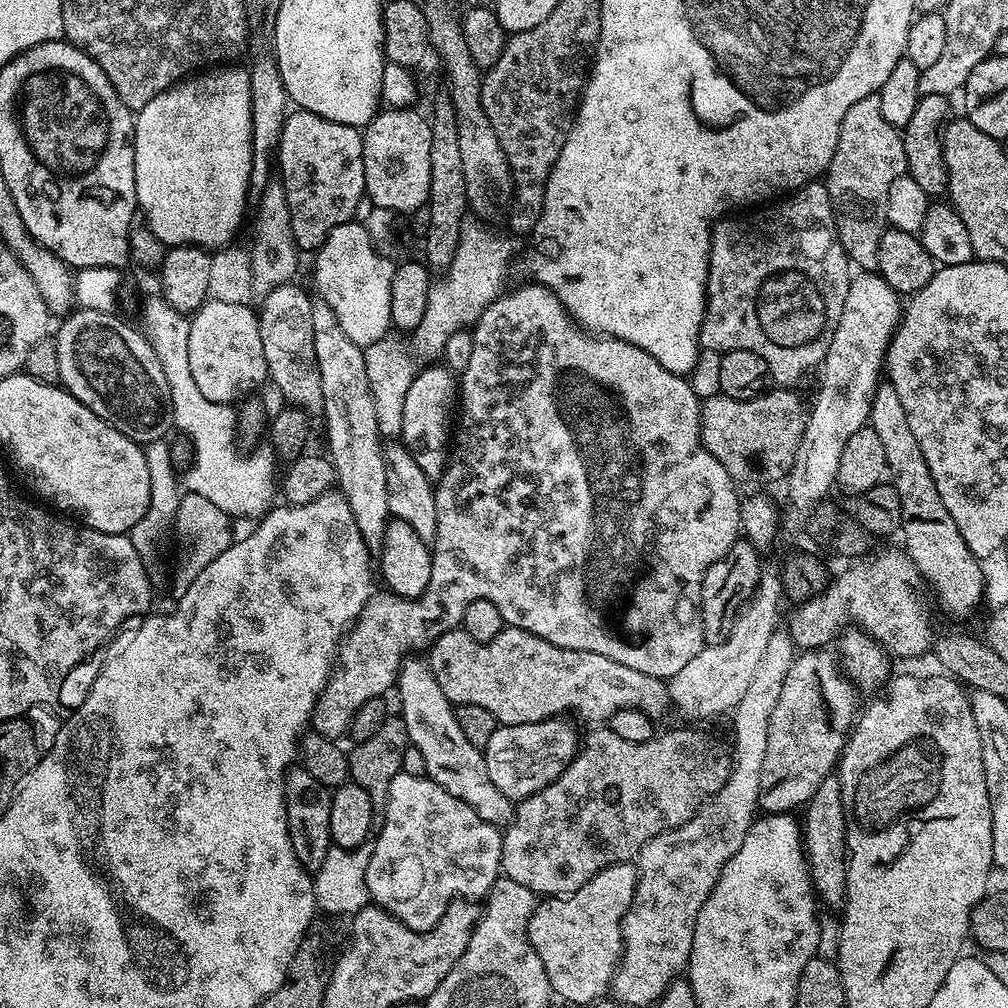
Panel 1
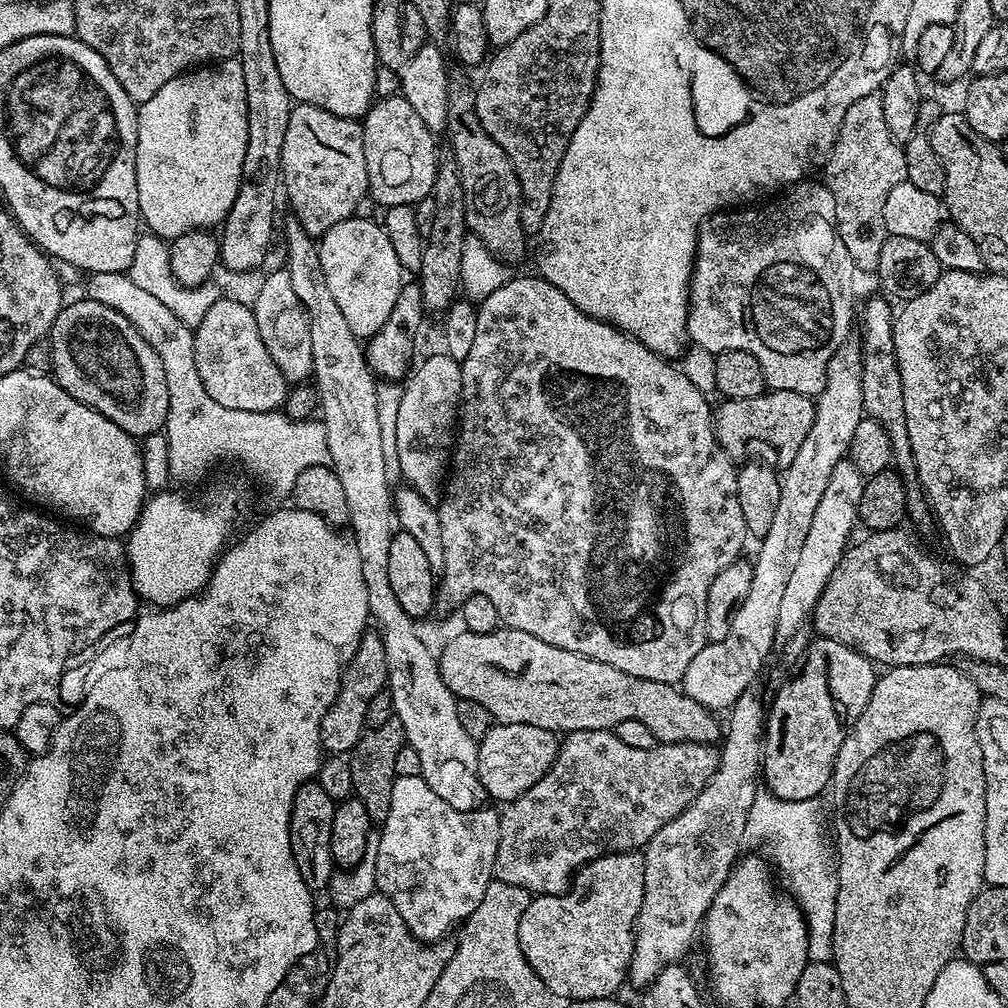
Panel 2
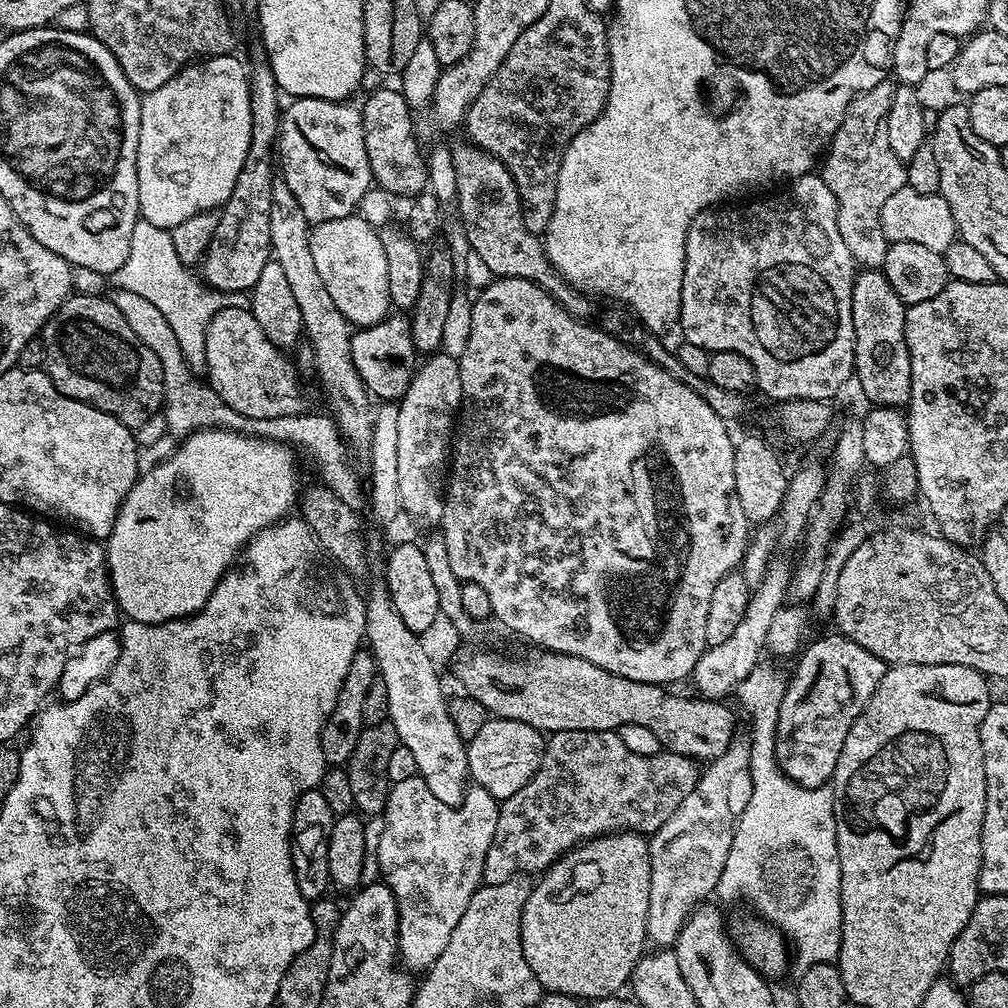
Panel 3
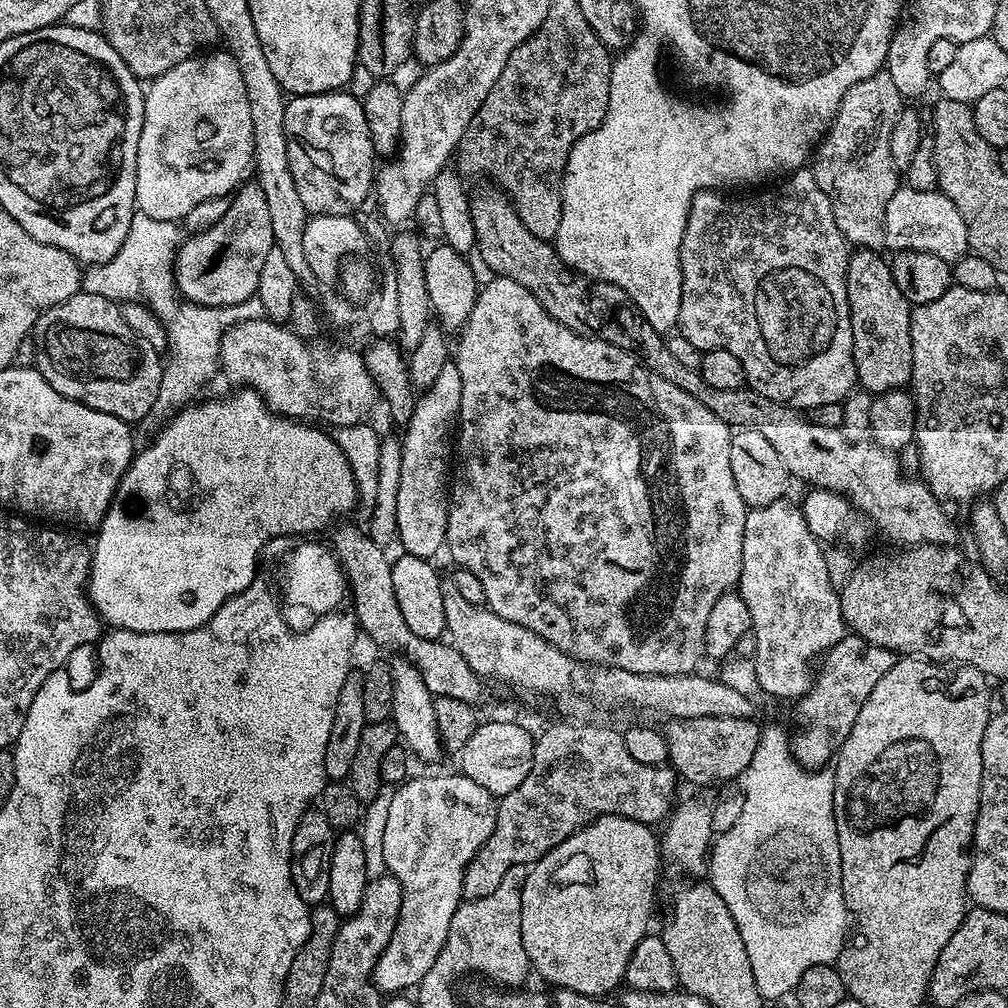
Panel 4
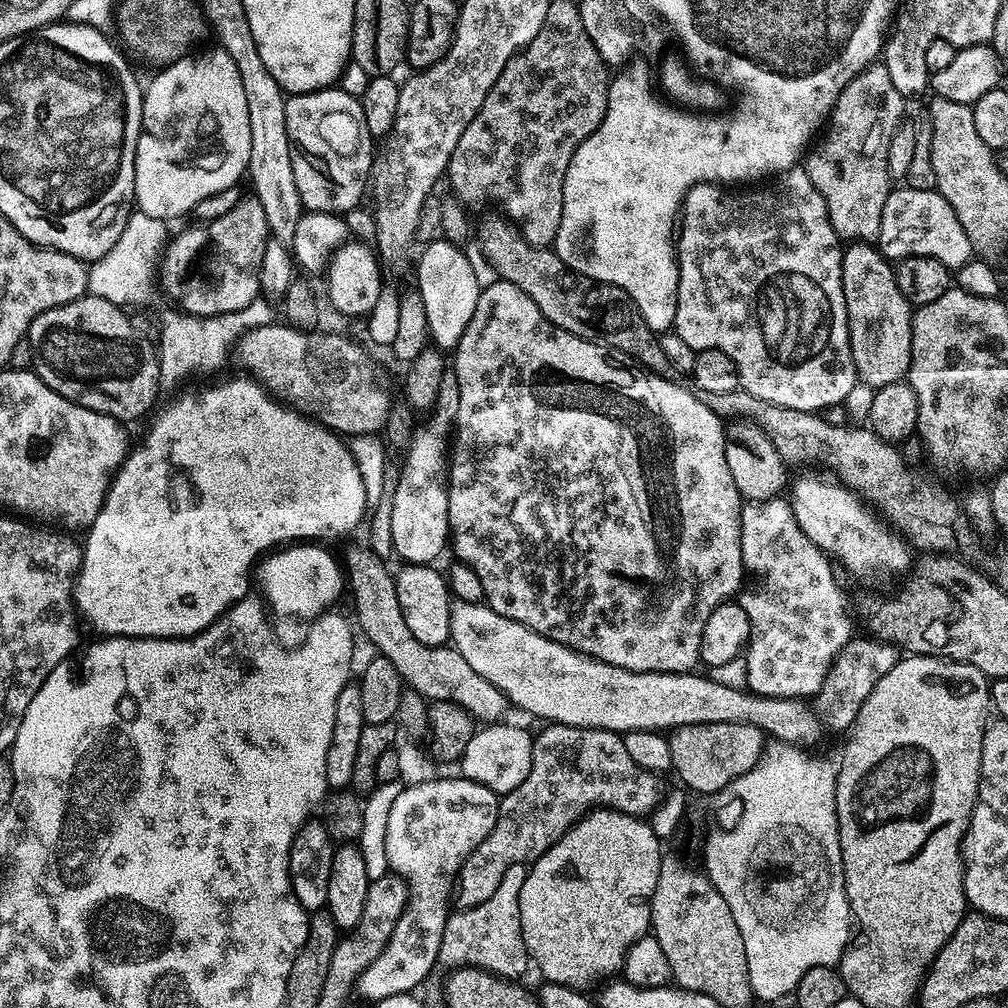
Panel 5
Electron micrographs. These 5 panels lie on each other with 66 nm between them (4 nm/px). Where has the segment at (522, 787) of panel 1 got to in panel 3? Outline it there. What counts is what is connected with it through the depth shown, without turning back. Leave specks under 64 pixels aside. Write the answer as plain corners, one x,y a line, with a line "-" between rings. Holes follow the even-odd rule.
489,718
482,730
467,741
469,777
475,787
485,788
497,802
502,802
510,798
510,794
518,794
518,790
530,782
540,768
545,743
542,733
534,726
526,726
526,722

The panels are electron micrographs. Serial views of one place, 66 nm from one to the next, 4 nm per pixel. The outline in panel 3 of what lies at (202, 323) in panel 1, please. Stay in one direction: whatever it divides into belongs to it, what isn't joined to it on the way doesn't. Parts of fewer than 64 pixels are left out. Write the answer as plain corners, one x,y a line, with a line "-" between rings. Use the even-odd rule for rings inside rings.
224,308
213,318
205,336
206,380
213,390
238,414
247,420
273,420
283,416
299,416
305,411
304,396
300,393
300,376
296,368
287,360
285,353
277,348
262,332
262,326
245,308

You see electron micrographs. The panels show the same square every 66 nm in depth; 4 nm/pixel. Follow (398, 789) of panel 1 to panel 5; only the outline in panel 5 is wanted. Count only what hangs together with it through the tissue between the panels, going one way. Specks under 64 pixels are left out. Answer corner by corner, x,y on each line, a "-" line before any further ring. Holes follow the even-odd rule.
437,778
421,784
409,784
403,787
394,801
386,827
386,858
389,869
394,870
395,875
403,878
408,885
408,905
402,910
397,925
390,934
390,942
386,942
382,954
378,954
378,958
374,958
374,962
370,962
366,970
362,970
354,983
355,991
360,991
364,1000
377,1002
390,998
391,995
415,993
415,988
431,974
432,967
437,967
442,930
446,930
450,915
448,894
451,886
453,889
454,877
464,864
464,857
475,850
478,842
482,842
486,834
490,834
490,830
494,830
494,822
500,817
501,797
497,793
473,780
455,779
-
420,836
424,840
432,840
432,852
420,852

